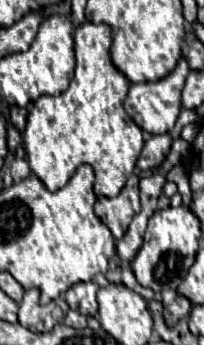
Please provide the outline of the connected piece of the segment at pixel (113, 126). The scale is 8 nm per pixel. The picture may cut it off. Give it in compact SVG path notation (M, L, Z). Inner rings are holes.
M83 22L75 28L75 76L61 96L39 96L27 116L23 146L31 172L55 192L63 188L79 164L89 164L95 172L95 194L115 196L135 170L143 148L143 132L129 118L123 100L129 80L109 58L111 30L107 24Z

